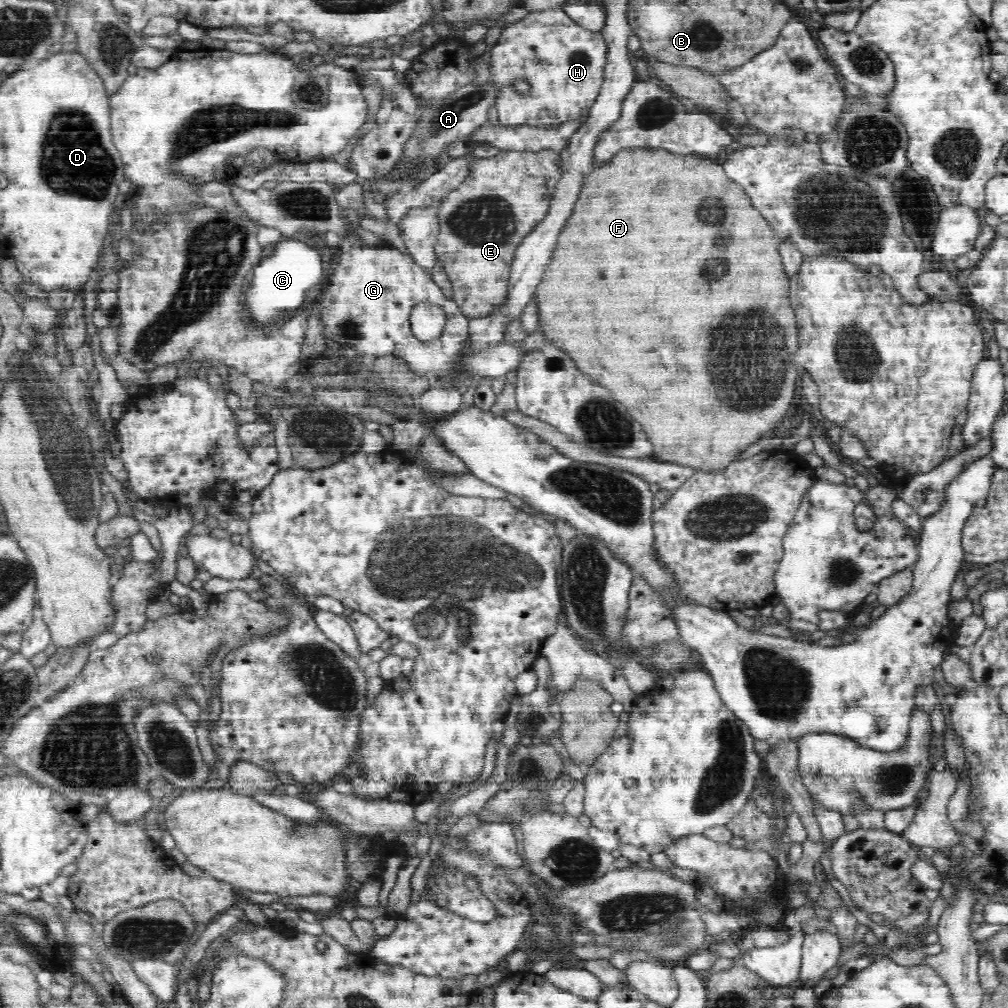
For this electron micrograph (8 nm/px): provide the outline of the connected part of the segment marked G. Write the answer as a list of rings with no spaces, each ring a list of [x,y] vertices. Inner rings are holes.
[[[360,242],[360,246],[358,246],[358,248],[352,248],[350,252],[344,252],[344,254],[340,256],[339,264],[336,266],[336,270],[334,270],[334,276],[332,276],[332,280],[330,280],[330,286],[328,286],[328,290],[326,290],[326,294],[324,294],[322,304],[320,304],[320,306],[324,308],[324,312],[321,314],[321,320],[325,326],[325,333],[328,334],[328,340],[330,340],[330,342],[338,342],[338,344],[346,344],[346,346],[354,348],[360,356],[364,354],[364,356],[374,356],[374,359],[376,359],[378,356],[386,357],[386,354],[390,354],[391,357],[400,358],[402,361],[406,362],[407,365],[410,366],[410,369],[420,376],[445,376],[445,374],[458,370],[454,369],[454,364],[456,364],[456,362],[462,362],[462,344],[464,344],[464,338],[462,338],[462,324],[466,324],[468,326],[470,318],[465,314],[462,314],[462,311],[453,299],[448,299],[448,297],[444,295],[442,288],[433,281],[431,273],[428,273],[424,267],[416,264],[416,261],[414,261],[410,253],[404,253],[389,245],[368,246]],[[423,302],[437,304],[438,306],[441,306],[444,313],[446,313],[447,322],[444,327],[444,331],[442,332],[442,337],[439,340],[422,342],[412,335],[409,315],[414,306]]]

